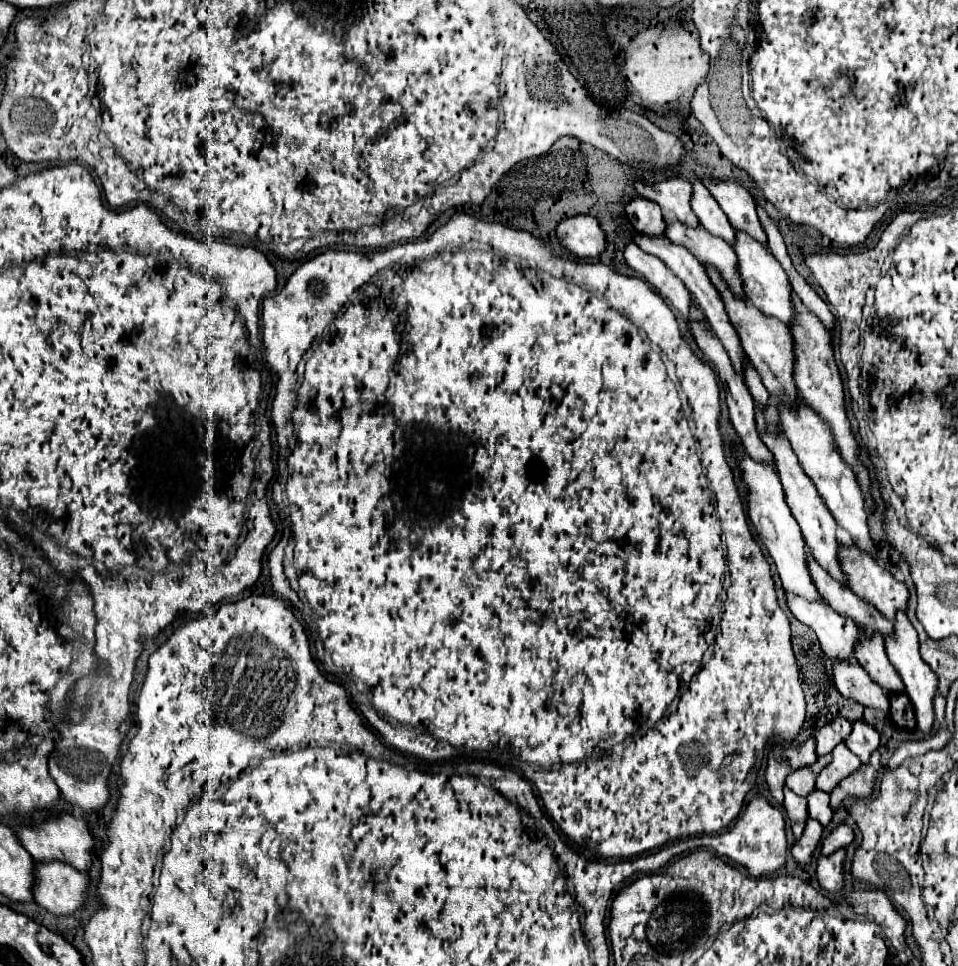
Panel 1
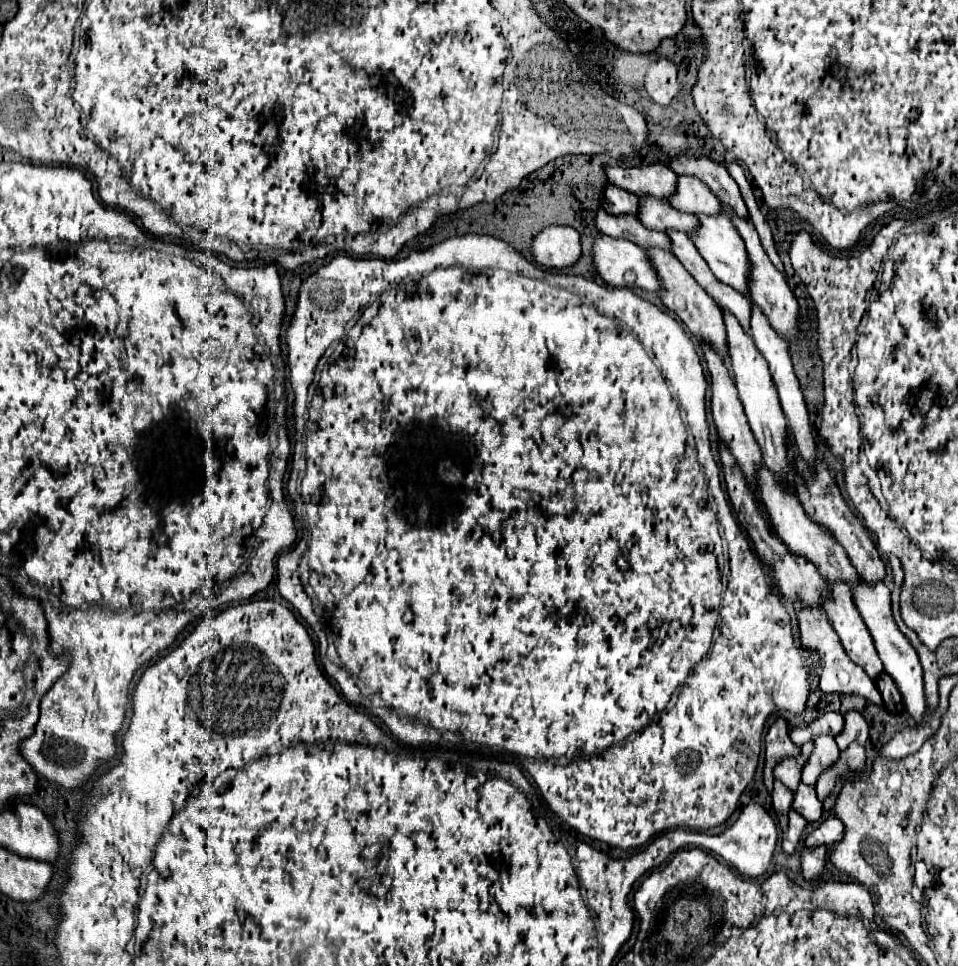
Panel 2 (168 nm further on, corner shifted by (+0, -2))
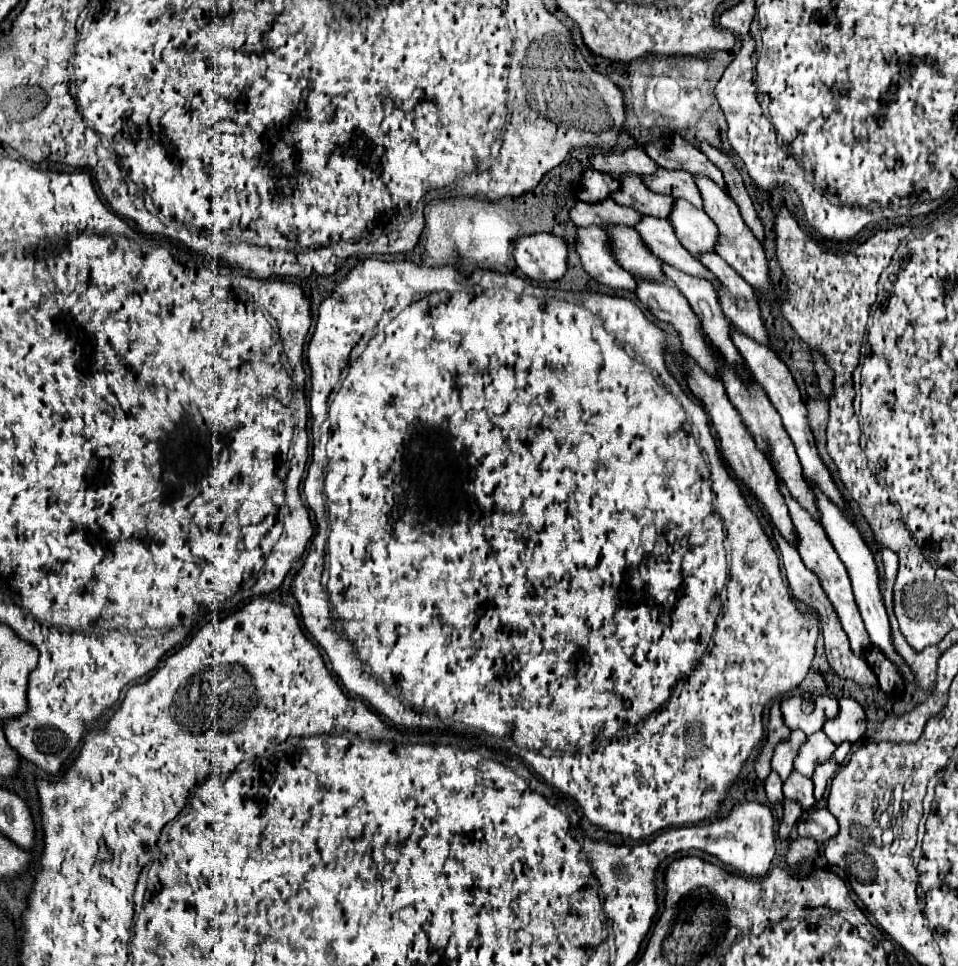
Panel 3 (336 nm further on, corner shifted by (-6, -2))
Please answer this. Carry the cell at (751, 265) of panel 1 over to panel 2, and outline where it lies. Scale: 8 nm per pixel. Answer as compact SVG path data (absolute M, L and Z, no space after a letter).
M720 214L720 216L698 216L702 220L702 228L698 228L698 232L694 232L694 236L690 236L698 248L698 252L702 254L702 258L708 262L710 270L714 272L714 276L718 280L722 280L724 284L736 288L738 292L746 292L750 294L750 272L752 272L752 262L748 258L746 246L742 236L738 236L738 230L732 224L732 218L728 214Z

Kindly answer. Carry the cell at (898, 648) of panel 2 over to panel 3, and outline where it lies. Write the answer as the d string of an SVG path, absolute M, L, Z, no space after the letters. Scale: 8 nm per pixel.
M812 486L812 494L814 494L814 500L816 500L816 508L820 512L820 524L828 536L828 540L832 542L832 546L836 548L840 560L844 562L844 566L848 568L848 576L850 576L850 582L852 582L852 588L854 588L854 596L856 596L856 604L860 608L860 614L862 614L862 620L866 624L866 632L872 640L872 644L876 644L884 656L888 656L894 664L900 664L900 670L904 672L904 678L908 682L916 682L910 668L900 660L900 656L896 656L896 652L892 652L892 642L890 642L890 622L888 622L888 616L886 616L886 608L884 608L884 602L882 602L882 594L880 594L880 588L878 588L878 570L876 570L876 564L874 564L874 558L872 558L872 552L870 548L864 544L864 540L860 538L858 530L850 524L850 520L844 516L844 512L826 496L822 494L818 488Z

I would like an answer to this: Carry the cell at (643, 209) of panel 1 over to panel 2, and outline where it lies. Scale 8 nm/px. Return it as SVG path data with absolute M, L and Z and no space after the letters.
M606 186L604 190L604 198L602 198L602 208L608 214L614 216L622 216L622 214L632 214L638 216L640 210L640 200L636 194L630 194L618 186Z

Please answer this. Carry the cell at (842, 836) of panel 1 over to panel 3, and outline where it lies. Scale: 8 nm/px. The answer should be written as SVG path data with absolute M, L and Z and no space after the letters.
M826 806L806 812L798 822L798 834L804 838L812 838L820 844L828 842L836 834L836 828L838 828L838 822Z

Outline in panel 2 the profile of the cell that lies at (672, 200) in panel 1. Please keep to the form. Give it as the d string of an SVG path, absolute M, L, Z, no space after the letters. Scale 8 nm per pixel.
M662 164L642 166L642 168L606 168L610 184L624 188L636 196L652 196L658 200L666 200L676 192L678 176Z

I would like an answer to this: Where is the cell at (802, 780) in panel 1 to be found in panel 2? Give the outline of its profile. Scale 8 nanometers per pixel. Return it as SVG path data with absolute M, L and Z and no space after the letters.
M812 742L806 744L806 746L802 746L802 754L800 754L800 756L796 756L796 758L786 758L786 760L782 760L782 762L774 768L776 780L780 780L780 782L782 782L786 788L790 788L792 792L796 792L798 786L800 786L800 782L802 782L802 768L804 768L804 764L806 764L808 758L810 758L812 748L814 748Z

